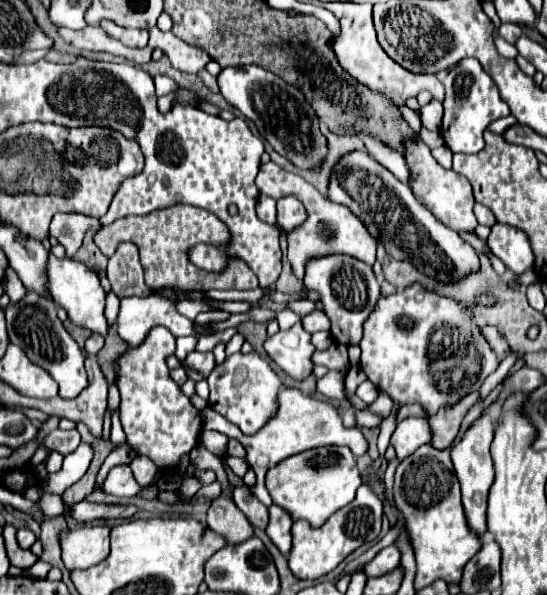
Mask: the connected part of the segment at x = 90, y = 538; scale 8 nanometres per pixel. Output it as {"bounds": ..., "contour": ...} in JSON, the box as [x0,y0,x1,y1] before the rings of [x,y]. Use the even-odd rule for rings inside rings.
{"bounds":[61,526,109,570],"contour":[[[81,526],[61,536],[63,564],[67,570],[83,570],[99,564],[109,554],[107,526]]]}

